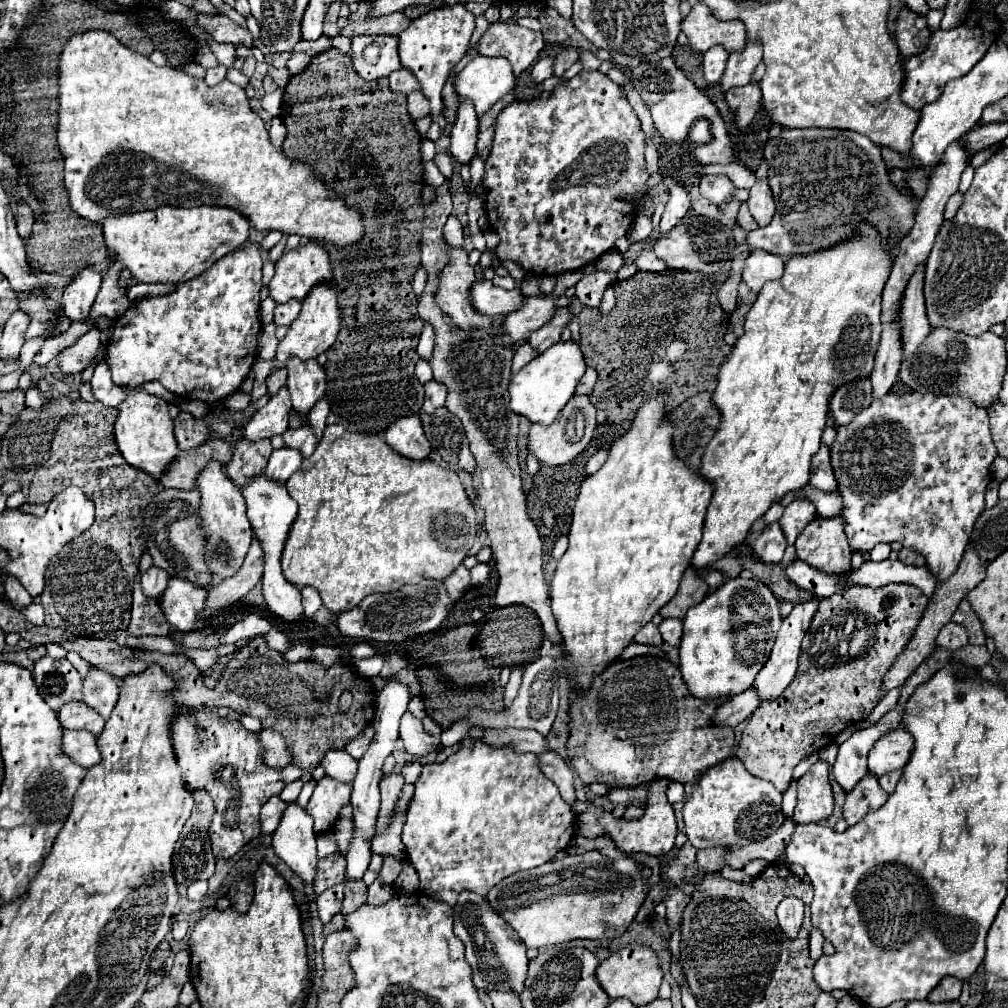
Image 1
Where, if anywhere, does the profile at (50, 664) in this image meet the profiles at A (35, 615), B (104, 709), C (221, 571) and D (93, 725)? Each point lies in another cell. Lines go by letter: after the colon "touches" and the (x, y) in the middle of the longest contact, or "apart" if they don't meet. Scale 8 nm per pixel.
A: apart
B: touches (81, 688)
C: apart
D: touches (68, 702)

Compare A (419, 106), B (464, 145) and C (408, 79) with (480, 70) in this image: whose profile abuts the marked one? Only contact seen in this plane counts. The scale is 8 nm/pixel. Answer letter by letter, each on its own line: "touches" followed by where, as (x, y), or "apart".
A: apart
B: touches (472, 104)
C: apart

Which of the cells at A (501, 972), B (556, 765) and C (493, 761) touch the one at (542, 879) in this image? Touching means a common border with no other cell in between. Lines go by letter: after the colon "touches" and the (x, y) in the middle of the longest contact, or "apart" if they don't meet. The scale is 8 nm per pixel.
A: touches (506, 922)
B: apart
C: touches (519, 871)

